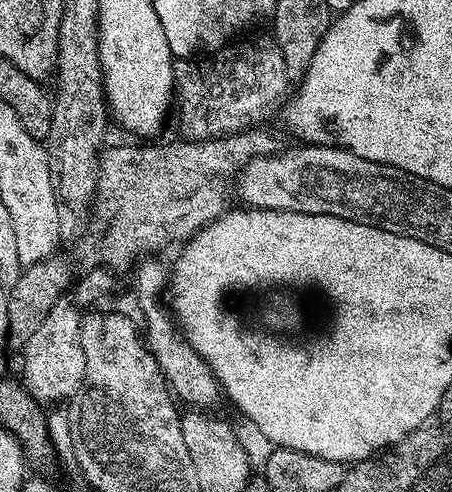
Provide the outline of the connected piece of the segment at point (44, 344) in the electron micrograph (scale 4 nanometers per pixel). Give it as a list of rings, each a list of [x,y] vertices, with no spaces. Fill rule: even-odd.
[[[59,298],[48,310],[48,318],[40,322],[36,334],[32,334],[32,338],[28,338],[28,342],[20,350],[23,376],[21,379],[25,388],[34,395],[34,399],[43,405],[54,406],[59,402],[69,401],[71,399],[69,396],[77,388],[83,387],[86,379],[86,363],[84,346],[80,342],[82,317],[83,313],[73,299]]]

